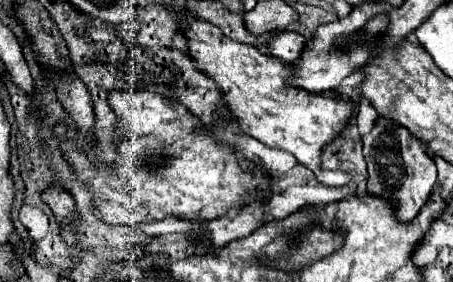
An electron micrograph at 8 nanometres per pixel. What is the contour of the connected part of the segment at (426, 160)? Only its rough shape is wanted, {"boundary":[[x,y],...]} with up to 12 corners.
{"boundary":[[378,118],[362,136],[368,192],[412,220],[436,184],[422,140]]}

